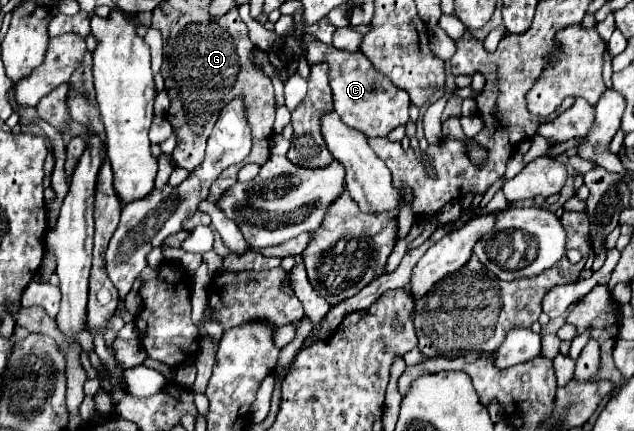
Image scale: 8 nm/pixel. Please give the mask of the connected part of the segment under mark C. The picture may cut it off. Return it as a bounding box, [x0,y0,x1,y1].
[306,41,408,137]

